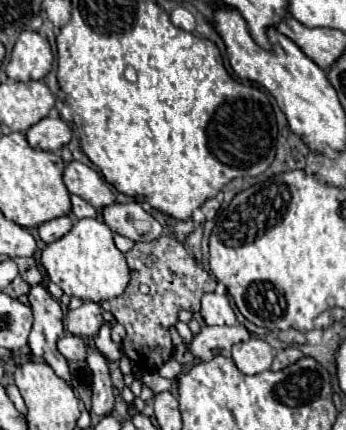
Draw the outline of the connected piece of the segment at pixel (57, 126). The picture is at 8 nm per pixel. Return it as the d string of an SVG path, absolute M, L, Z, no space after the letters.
M45 117L39 123L35 123L27 133L27 141L33 149L43 151L59 151L63 145L71 139L71 129L63 119L51 119Z

